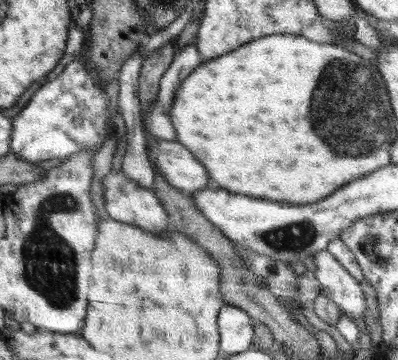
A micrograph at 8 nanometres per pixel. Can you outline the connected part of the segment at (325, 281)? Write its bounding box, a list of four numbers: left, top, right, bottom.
[313,249,367,318]

